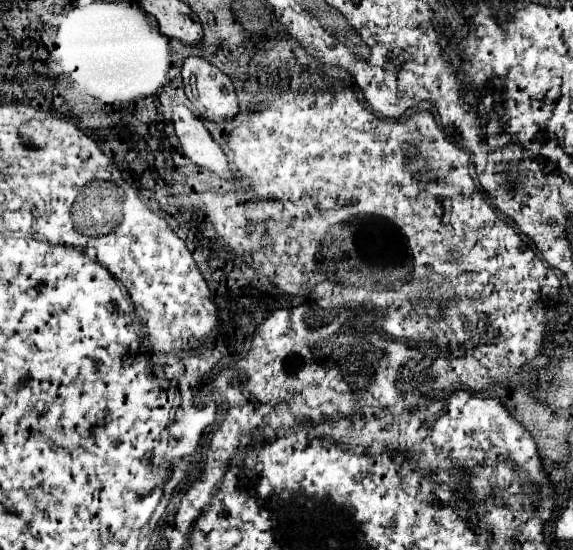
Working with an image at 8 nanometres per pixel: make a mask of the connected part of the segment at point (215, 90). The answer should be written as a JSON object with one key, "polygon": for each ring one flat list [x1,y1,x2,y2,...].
{"polygon":[[186,58,182,78,186,96,200,118,216,122,240,114,232,80,216,66,212,66,206,58]]}

